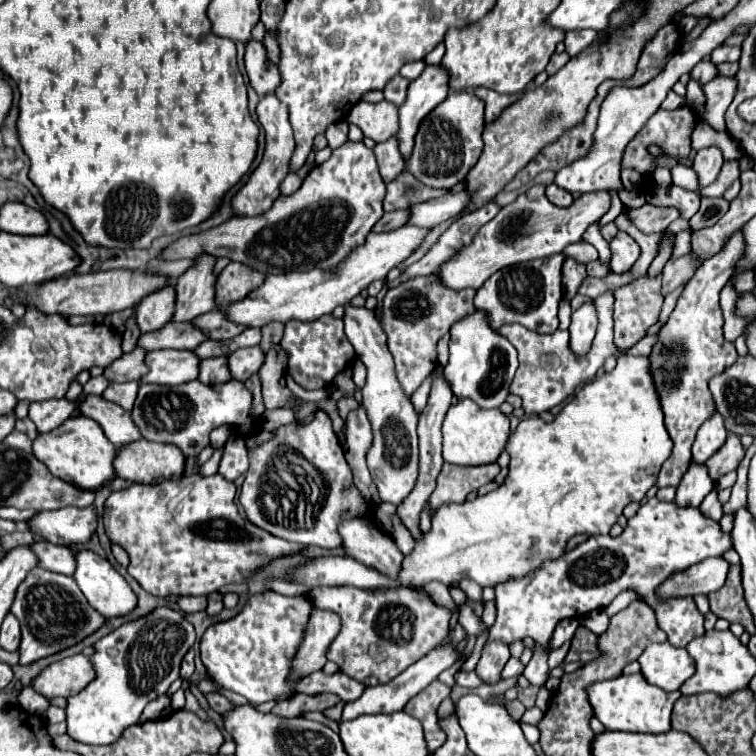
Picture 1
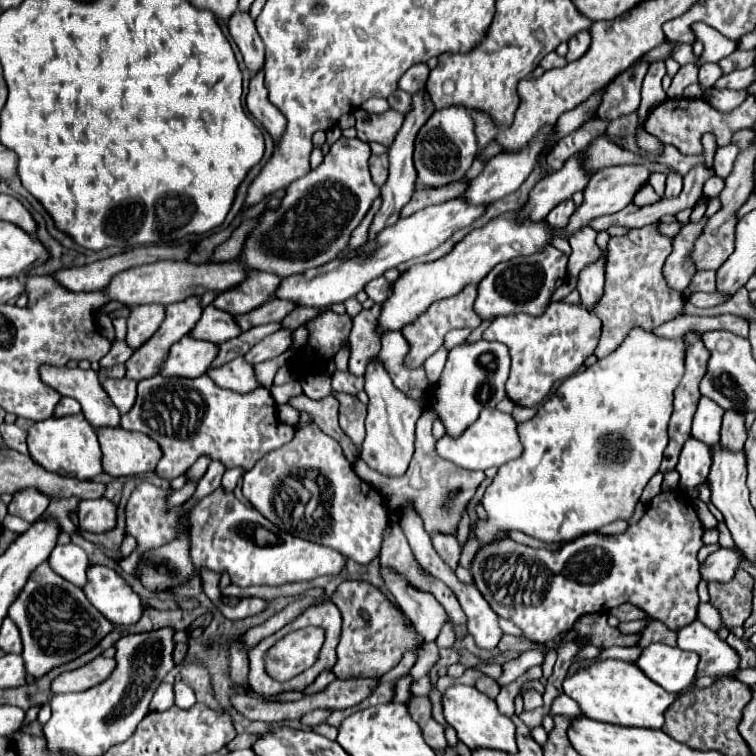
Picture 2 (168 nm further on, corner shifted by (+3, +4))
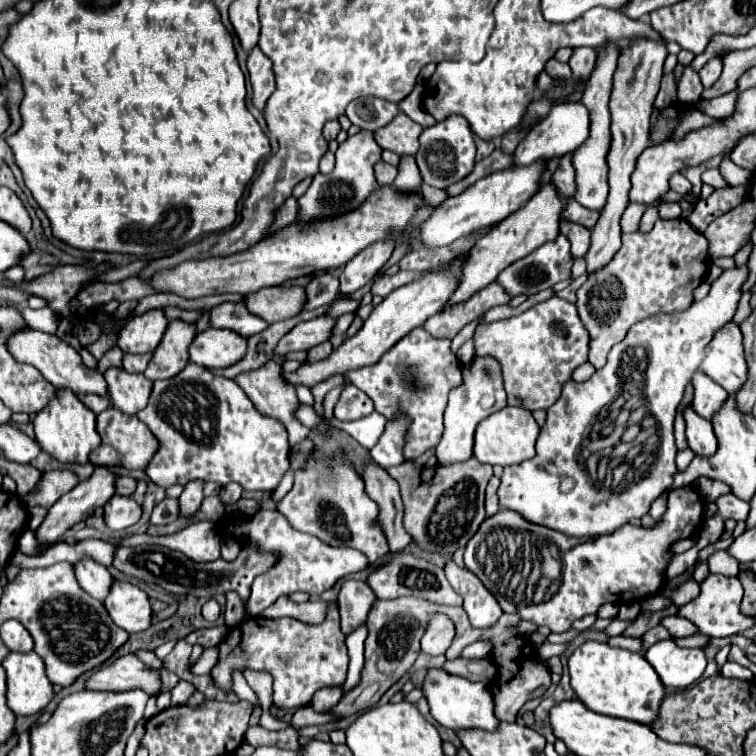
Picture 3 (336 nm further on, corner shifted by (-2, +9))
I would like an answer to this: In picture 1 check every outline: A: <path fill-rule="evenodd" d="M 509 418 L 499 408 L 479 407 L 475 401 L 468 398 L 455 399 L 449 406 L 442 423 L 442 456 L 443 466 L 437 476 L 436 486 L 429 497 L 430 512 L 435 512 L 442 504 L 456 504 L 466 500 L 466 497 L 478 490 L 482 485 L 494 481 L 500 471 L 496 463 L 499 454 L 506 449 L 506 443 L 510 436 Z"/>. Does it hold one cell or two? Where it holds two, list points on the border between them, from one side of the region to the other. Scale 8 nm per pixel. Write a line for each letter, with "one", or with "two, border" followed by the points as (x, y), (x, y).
A: two, border (444, 462), (459, 465), (495, 462)

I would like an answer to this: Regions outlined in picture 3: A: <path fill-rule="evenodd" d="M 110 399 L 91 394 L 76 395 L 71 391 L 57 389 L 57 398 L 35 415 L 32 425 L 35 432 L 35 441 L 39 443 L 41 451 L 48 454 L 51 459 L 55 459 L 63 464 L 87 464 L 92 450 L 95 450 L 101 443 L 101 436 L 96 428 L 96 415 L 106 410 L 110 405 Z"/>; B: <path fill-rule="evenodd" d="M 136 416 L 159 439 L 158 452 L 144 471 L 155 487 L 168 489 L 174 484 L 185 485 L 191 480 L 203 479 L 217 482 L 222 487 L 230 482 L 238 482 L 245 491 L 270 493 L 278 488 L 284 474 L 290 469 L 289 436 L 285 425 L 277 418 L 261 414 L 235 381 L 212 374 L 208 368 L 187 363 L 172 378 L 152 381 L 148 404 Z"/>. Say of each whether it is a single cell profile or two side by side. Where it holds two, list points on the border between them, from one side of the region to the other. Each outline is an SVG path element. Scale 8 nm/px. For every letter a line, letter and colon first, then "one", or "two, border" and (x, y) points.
A: two, border (78, 395), (78, 398), (95, 415)
B: one

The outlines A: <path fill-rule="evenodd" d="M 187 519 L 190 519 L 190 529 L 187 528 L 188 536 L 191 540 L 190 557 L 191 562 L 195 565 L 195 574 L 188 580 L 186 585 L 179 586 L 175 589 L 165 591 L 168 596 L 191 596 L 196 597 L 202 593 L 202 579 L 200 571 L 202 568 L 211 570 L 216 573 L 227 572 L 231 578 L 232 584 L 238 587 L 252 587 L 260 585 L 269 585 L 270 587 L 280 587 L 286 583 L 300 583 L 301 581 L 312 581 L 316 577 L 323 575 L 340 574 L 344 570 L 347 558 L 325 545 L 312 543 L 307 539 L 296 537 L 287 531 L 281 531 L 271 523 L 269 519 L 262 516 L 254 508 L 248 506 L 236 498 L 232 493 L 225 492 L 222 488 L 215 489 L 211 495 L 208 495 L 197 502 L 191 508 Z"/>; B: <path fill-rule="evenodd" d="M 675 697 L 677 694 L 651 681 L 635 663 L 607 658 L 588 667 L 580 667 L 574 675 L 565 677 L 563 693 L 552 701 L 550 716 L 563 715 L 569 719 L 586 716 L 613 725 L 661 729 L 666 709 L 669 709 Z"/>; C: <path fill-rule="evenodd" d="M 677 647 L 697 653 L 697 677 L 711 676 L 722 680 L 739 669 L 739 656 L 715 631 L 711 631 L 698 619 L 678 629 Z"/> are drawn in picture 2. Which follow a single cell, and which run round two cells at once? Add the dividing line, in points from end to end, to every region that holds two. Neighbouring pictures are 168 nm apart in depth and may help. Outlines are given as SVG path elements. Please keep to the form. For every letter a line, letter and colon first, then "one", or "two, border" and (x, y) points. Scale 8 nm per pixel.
A: one
B: two, border (563, 693), (567, 694), (577, 704), (584, 715)
C: one

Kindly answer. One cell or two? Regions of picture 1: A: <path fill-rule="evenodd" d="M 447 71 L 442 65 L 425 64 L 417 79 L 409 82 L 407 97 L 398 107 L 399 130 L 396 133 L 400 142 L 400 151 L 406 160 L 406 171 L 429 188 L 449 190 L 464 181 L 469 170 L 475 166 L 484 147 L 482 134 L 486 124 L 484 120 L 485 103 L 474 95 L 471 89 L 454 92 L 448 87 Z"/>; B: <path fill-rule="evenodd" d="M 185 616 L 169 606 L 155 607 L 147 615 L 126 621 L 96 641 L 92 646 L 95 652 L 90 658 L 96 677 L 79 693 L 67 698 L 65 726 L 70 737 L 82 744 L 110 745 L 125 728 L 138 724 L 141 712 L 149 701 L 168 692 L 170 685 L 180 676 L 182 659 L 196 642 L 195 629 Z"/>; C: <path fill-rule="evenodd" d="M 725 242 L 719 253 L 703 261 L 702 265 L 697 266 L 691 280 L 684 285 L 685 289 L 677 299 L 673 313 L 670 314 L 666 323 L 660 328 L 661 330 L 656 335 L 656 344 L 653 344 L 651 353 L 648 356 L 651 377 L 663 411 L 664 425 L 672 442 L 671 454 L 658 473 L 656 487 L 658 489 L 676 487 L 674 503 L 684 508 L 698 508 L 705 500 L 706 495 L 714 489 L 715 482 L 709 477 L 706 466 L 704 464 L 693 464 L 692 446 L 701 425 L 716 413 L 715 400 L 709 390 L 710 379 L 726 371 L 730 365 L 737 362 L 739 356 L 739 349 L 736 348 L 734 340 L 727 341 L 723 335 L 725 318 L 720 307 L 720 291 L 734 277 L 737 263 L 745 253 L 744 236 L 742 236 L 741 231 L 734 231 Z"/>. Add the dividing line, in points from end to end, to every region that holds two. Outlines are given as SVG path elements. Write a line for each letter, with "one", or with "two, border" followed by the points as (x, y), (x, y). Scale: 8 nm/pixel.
A: two, border (451, 91), (420, 121), (407, 160)
B: one
C: two, border (691, 461), (684, 474), (677, 487)

